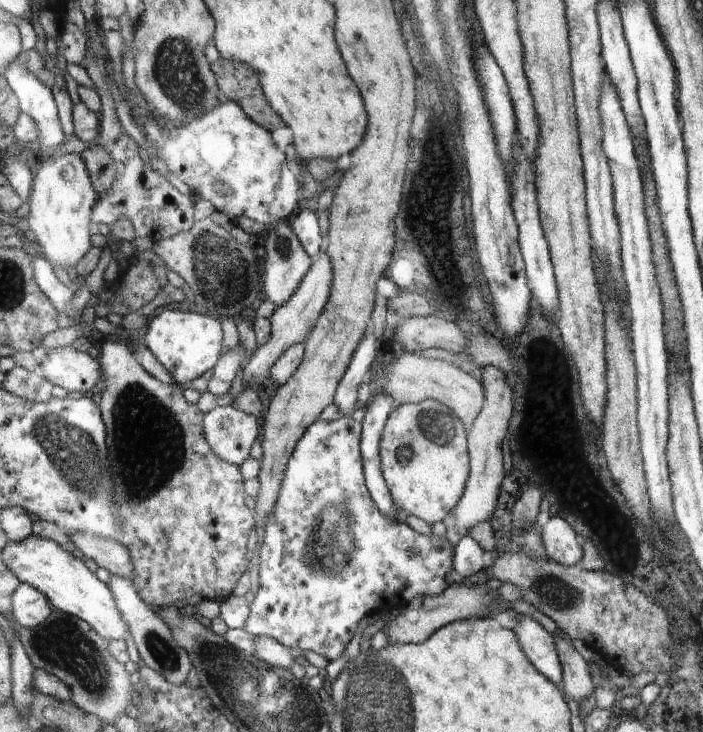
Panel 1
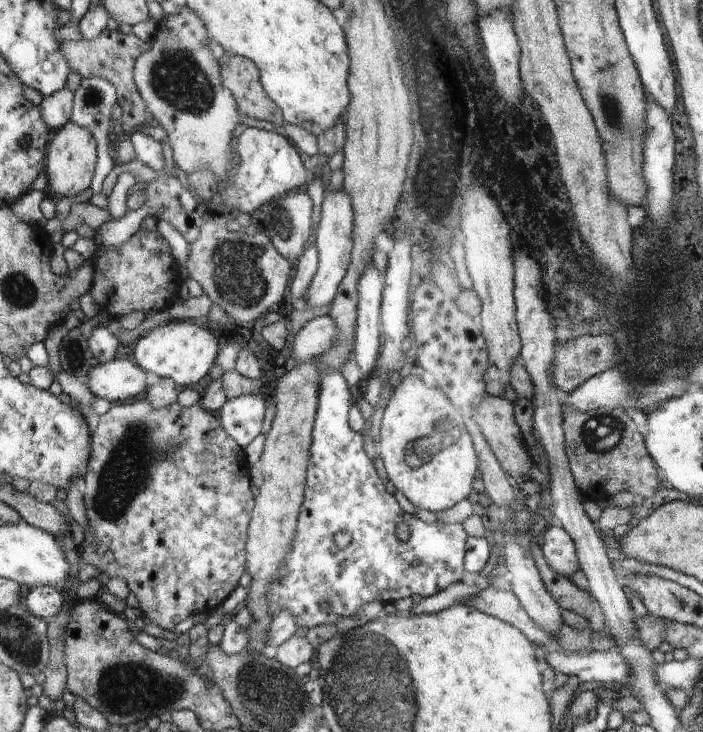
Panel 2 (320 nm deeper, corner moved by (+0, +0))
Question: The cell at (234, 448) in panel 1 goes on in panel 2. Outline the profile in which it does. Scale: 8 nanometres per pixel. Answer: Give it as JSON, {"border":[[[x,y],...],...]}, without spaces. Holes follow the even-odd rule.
{"border":[[[260,390],[228,398],[219,411],[224,429],[242,448],[248,446],[262,430],[266,404]]]}

